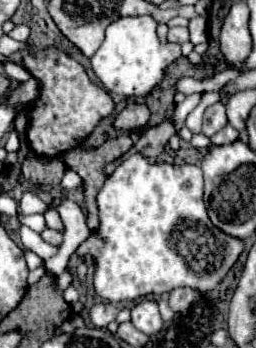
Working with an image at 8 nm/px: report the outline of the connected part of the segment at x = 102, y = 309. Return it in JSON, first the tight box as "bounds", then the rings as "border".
{"bounds":[90,304,118,328],"border":[[[96,304],[90,308],[90,320],[98,326],[98,328],[104,328],[108,326],[118,314],[118,308],[114,304]]]}

